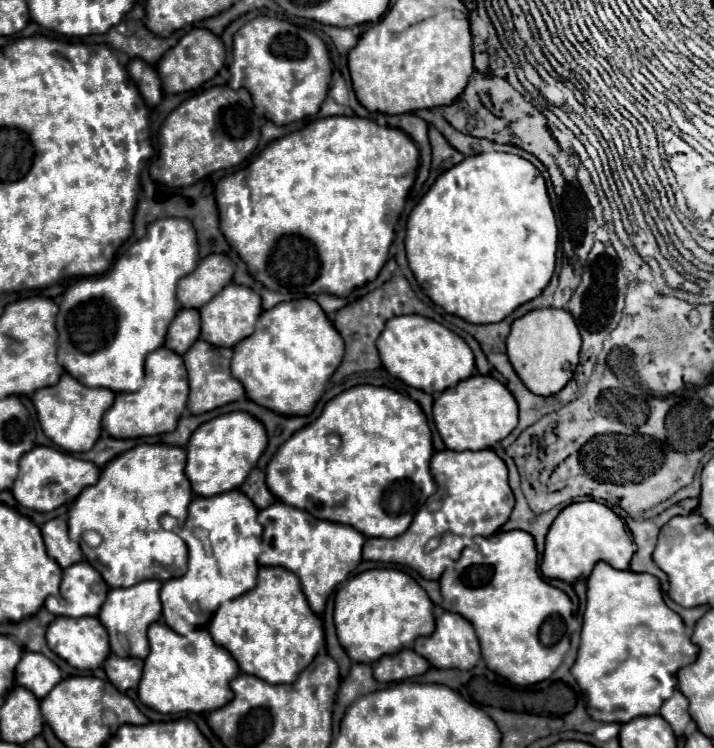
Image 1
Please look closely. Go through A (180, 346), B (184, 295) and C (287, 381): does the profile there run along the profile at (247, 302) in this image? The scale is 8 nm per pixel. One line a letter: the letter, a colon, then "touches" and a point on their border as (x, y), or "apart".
A: touches (200, 323)
B: touches (215, 295)
C: touches (252, 332)

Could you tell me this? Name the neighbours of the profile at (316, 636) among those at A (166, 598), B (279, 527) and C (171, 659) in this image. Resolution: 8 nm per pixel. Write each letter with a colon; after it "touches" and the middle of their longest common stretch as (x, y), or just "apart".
A: touches (240, 594)
B: touches (299, 582)
C: touches (224, 648)

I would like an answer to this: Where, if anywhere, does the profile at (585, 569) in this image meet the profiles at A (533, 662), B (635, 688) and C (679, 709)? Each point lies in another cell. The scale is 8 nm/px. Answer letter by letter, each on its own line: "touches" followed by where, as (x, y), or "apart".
A: touches (540, 572)
B: touches (609, 564)
C: apart

